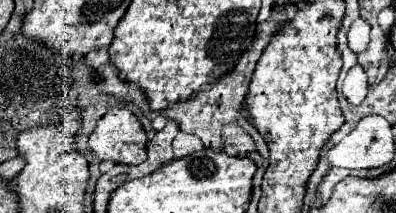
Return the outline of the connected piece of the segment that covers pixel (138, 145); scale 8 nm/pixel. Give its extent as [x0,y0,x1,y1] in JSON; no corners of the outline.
[88,108,146,164]

